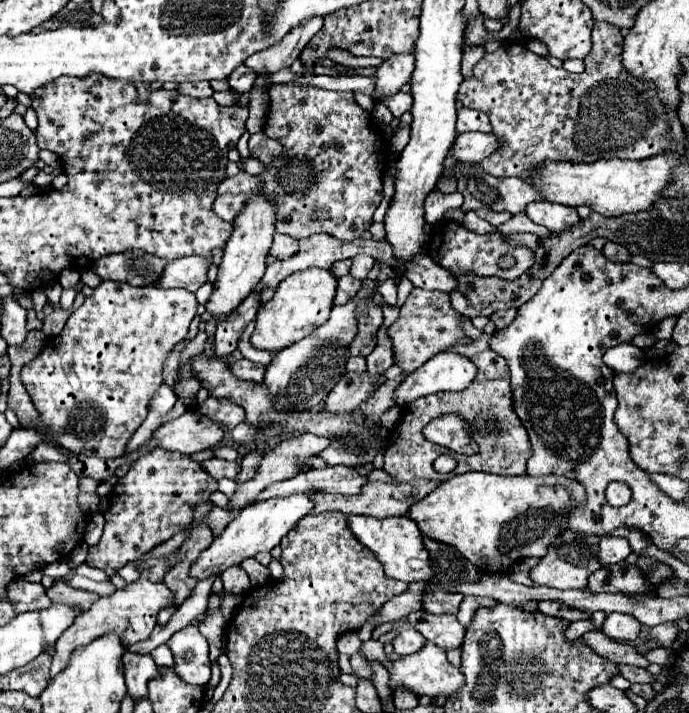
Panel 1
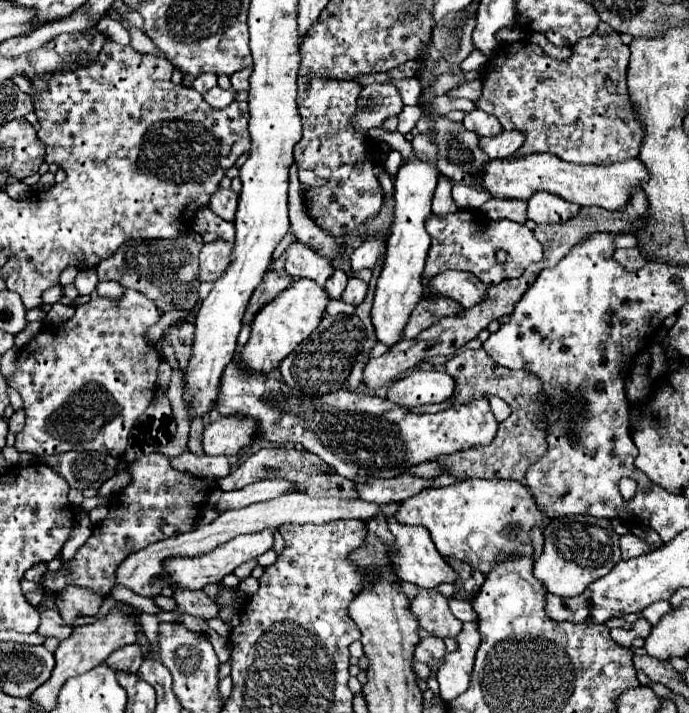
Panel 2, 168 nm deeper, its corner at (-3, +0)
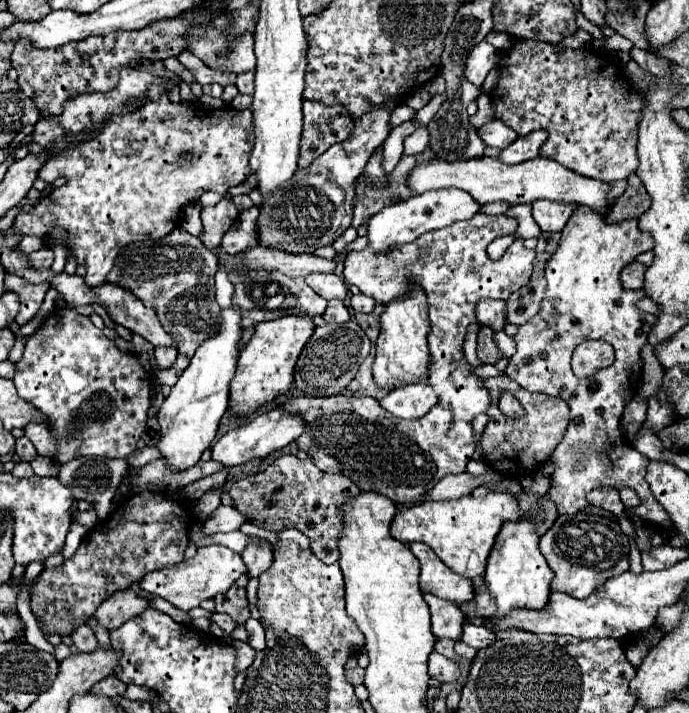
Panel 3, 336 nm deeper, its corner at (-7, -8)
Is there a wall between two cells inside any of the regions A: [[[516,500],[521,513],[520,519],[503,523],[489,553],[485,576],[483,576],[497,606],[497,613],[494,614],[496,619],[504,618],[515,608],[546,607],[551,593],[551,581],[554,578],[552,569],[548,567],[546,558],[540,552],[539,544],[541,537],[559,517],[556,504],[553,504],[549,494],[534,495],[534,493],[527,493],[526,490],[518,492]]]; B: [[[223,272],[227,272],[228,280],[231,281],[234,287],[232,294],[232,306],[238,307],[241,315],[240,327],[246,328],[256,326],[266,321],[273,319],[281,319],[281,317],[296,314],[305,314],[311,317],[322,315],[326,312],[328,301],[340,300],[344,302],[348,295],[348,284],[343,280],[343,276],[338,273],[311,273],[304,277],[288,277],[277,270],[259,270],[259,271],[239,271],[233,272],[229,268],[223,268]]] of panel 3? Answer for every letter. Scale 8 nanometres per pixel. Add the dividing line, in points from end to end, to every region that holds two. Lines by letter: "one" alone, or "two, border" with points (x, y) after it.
A: one
B: two, border (305, 278), (304, 280), (327, 301)

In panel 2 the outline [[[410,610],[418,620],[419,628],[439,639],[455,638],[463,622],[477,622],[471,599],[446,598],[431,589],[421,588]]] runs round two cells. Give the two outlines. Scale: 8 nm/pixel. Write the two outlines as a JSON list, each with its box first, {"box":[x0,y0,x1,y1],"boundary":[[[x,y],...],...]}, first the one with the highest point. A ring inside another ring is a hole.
[{"box":[410,588,463,640],"boundary":[[[421,588],[410,610],[418,620],[419,628],[442,640],[457,637],[463,627],[463,622],[450,610],[447,598],[431,589]]]},{"box":[447,598,478,622],"boundary":[[[447,598],[447,603],[453,615],[461,622],[477,622],[478,616],[474,612],[471,599]]]}]

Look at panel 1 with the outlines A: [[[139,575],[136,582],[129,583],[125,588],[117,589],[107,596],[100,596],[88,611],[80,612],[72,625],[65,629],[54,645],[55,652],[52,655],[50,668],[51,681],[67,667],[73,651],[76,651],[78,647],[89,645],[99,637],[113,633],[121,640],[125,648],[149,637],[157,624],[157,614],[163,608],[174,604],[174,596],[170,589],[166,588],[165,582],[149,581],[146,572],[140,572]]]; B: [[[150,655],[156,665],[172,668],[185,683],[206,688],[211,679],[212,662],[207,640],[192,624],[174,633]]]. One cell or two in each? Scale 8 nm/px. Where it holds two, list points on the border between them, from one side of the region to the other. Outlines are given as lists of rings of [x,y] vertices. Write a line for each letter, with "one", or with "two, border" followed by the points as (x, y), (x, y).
A: one
B: two, border (166, 643), (174, 662), (172, 668)

